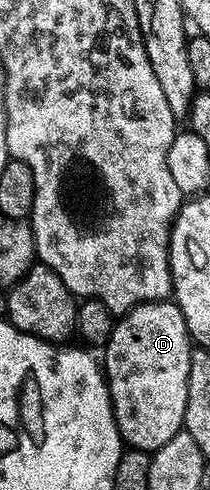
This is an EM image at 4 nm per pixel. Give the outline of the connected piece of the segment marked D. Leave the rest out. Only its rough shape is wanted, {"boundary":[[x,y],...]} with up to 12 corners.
{"boundary":[[169,299],[137,304],[104,351],[122,439],[184,428],[192,351]]}

